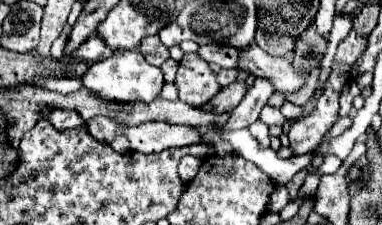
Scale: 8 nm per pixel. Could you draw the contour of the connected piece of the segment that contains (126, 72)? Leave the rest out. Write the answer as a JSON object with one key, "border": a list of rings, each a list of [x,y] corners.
{"border":[[[139,50],[133,52],[117,52],[101,62],[95,62],[81,78],[83,86],[95,92],[99,98],[109,102],[135,102],[135,100],[155,100],[163,88],[163,72],[157,66],[147,64]]]}

